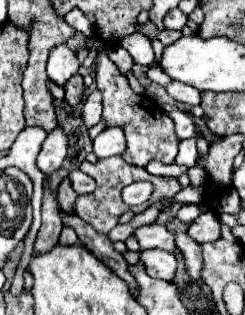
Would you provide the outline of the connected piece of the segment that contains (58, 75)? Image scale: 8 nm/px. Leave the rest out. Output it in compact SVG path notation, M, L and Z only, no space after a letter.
M57 46L55 52L49 54L49 62L47 62L47 76L51 78L51 82L55 82L57 86L65 86L67 80L77 74L79 70L79 62L77 56L65 46Z

